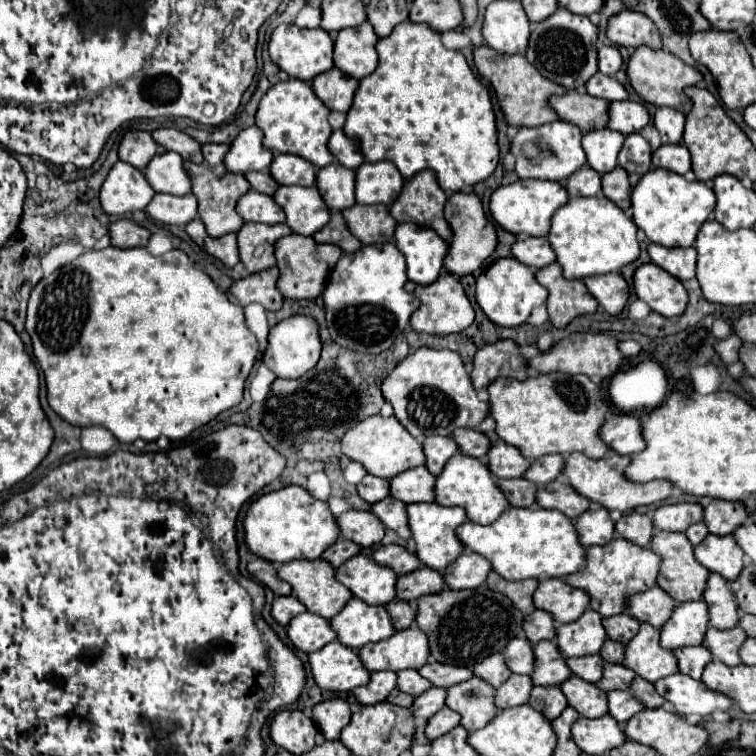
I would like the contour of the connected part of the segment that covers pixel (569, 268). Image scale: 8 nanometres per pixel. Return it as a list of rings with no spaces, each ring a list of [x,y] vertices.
[[[578,197],[578,199],[570,199],[564,207],[560,207],[560,211],[556,211],[556,215],[552,217],[552,229],[550,229],[548,237],[550,237],[552,249],[556,251],[558,263],[564,269],[564,277],[584,279],[590,275],[606,275],[606,273],[618,271],[624,265],[636,261],[640,255],[636,231],[638,229],[634,225],[634,221],[628,219],[626,213],[620,211],[618,205],[612,203],[610,199],[606,199],[606,203],[604,203],[600,197]]]

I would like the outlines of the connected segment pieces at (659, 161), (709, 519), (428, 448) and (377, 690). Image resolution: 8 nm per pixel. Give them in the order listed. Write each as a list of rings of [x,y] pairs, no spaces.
[[[680,143],[680,145],[662,145],[660,149],[656,149],[652,153],[652,163],[656,167],[664,167],[670,169],[678,175],[686,175],[692,167],[690,163],[690,153],[688,149]]]
[[[710,501],[704,507],[704,525],[714,535],[728,535],[732,529],[746,523],[748,513],[744,513],[742,503],[730,503],[730,501]]]
[[[426,437],[422,441],[422,451],[426,457],[426,469],[438,477],[438,473],[444,469],[446,461],[458,451],[456,443],[450,437]]]
[[[376,671],[370,675],[370,683],[364,687],[356,687],[352,693],[360,705],[374,705],[386,701],[388,693],[396,687],[396,673],[392,671]]]

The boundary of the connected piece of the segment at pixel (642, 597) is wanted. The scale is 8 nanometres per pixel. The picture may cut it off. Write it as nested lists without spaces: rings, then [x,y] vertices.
[[[654,585],[644,593],[630,595],[626,599],[626,609],[636,621],[650,623],[660,629],[660,625],[664,625],[664,621],[668,621],[668,617],[672,615],[674,601],[668,599],[668,593],[660,591],[660,587]]]

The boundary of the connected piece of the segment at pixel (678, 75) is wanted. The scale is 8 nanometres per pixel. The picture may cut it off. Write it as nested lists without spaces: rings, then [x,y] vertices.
[[[638,47],[628,63],[628,79],[634,91],[640,95],[642,101],[652,103],[656,107],[674,107],[682,113],[692,109],[692,101],[684,95],[684,89],[702,81],[702,73],[694,67],[688,67],[684,61],[674,57],[666,51],[652,51],[650,47]]]

